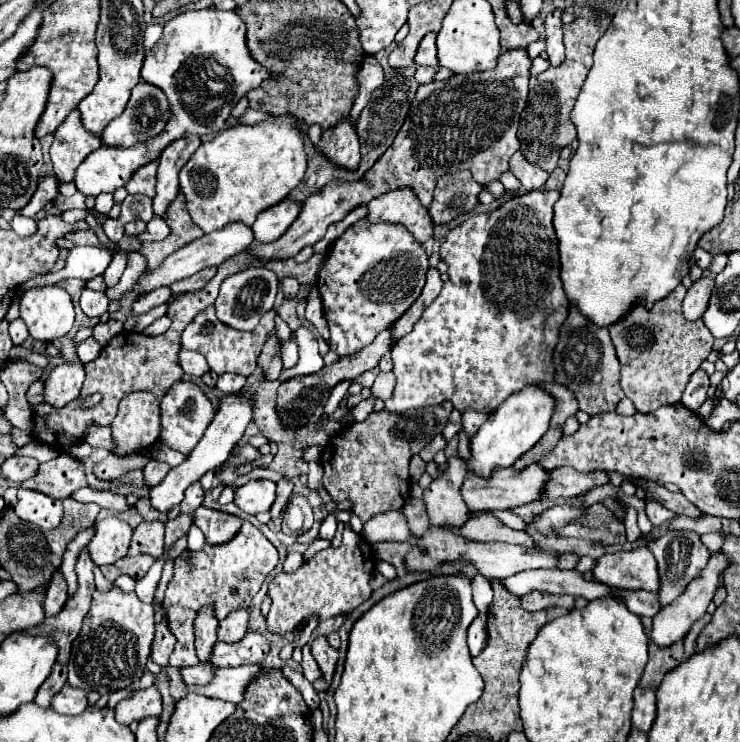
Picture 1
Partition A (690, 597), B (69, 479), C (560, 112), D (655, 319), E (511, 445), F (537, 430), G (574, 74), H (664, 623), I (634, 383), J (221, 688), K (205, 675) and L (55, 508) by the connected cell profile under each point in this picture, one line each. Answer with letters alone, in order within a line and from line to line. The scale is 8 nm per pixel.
A H
B
C G
D I
E F
J
K
L

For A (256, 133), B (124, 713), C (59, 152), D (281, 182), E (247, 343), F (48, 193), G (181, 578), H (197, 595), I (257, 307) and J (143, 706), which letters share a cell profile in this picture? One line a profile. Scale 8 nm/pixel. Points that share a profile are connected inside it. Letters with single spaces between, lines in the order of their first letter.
A D
B J
C
E
F
G H
I

